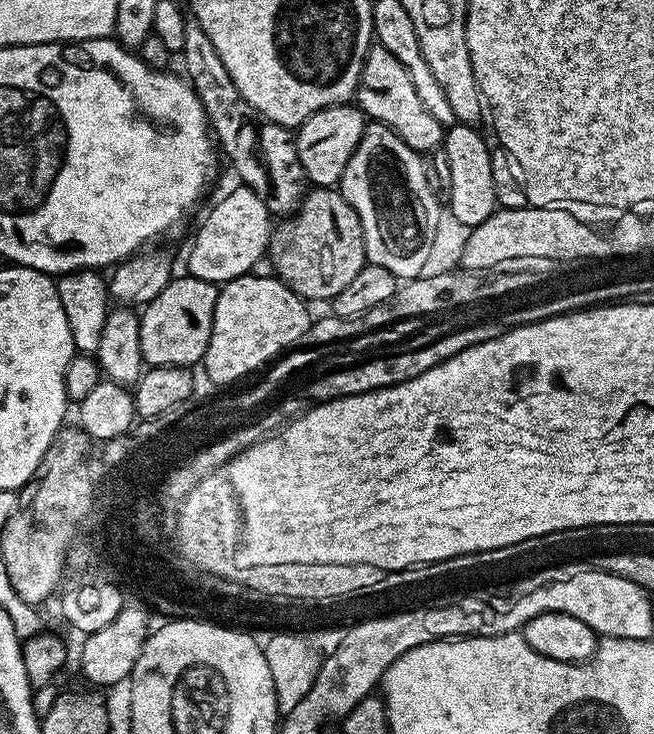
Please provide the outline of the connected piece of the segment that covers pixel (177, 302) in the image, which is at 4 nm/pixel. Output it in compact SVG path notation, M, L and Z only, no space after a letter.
M186 275L172 280L158 294L147 297L143 305L142 342L144 355L157 364L175 360L191 360L203 357L204 347L210 338L210 326L214 322L214 306L218 302L220 288L210 282L191 280Z

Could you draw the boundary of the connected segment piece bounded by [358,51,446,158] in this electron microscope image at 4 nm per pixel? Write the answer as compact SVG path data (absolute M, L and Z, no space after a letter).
M377 51L369 56L363 80L360 86L358 97L359 107L364 107L363 115L369 121L386 126L410 154L421 158L433 156L435 152L444 151L445 132L434 118L430 118L430 110L422 106L422 98L418 98L418 93L414 86L410 86L410 78L402 74L402 69L385 52Z

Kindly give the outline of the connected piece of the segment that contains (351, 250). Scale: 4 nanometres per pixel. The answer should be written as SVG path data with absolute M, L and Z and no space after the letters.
M305 183L300 191L295 193L291 204L281 207L272 220L273 233L284 232L288 240L280 241L278 235L272 234L264 247L263 265L268 266L267 277L279 288L286 290L294 298L298 298L309 306L327 306L334 297L342 294L346 286L350 286L354 274L362 270L366 263L364 258L364 239L362 238L362 222L358 210L342 198L342 194L330 184Z

